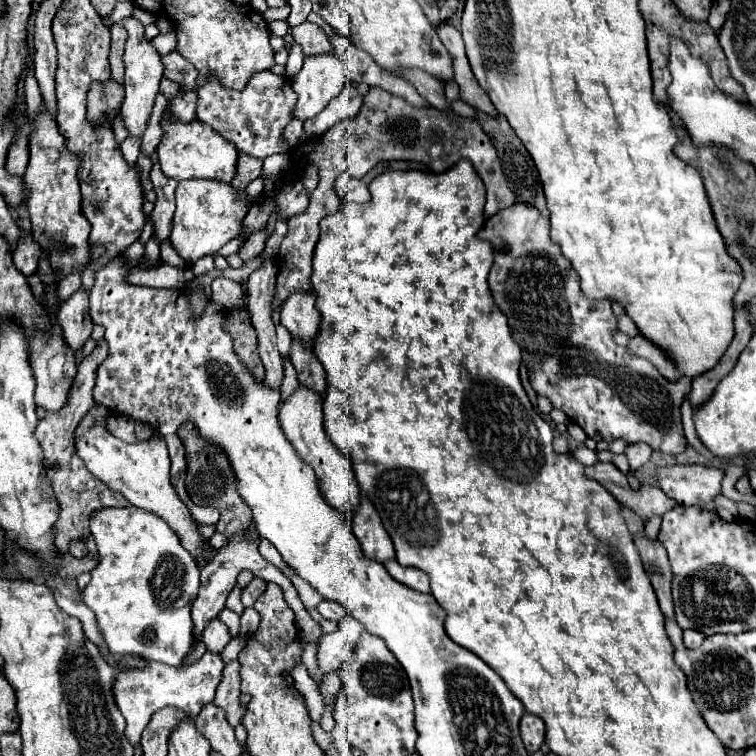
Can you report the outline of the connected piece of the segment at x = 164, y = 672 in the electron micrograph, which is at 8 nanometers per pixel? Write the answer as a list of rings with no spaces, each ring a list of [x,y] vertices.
[[[206,652],[196,664],[186,668],[172,668],[162,662],[144,662],[144,666],[120,666],[116,664],[116,678],[112,682],[112,694],[118,710],[126,718],[126,738],[132,746],[140,744],[140,734],[146,728],[150,716],[164,708],[164,706],[176,706],[184,710],[190,718],[196,718],[202,704],[214,700],[216,686],[222,680],[222,668],[224,662],[220,654]]]

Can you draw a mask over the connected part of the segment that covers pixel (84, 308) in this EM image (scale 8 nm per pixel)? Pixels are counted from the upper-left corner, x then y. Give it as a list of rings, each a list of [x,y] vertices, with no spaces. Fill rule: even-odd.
[[[82,286],[58,308],[58,322],[62,326],[64,342],[72,350],[80,350],[92,334],[92,320],[88,314],[88,290]]]

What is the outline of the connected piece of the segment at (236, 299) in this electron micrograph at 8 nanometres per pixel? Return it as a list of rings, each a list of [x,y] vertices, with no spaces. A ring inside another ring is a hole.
[[[214,278],[212,280],[212,300],[220,302],[222,306],[236,308],[238,312],[246,310],[246,292],[240,288],[238,282],[228,280],[228,278]]]

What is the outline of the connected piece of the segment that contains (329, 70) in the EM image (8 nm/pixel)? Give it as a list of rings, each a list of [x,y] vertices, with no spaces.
[[[330,54],[304,56],[302,70],[292,78],[292,88],[298,94],[294,116],[308,120],[324,110],[348,82],[346,66],[340,58]]]

